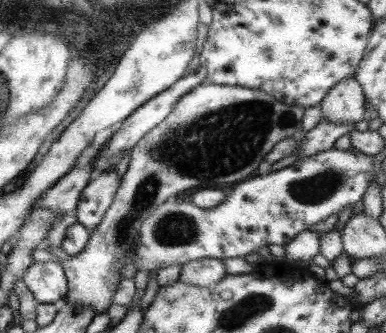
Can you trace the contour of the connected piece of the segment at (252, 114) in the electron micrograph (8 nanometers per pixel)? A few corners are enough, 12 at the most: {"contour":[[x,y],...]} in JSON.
{"contour":[[199,84],[129,151],[64,300],[106,312],[142,221],[246,179],[302,108]]}

